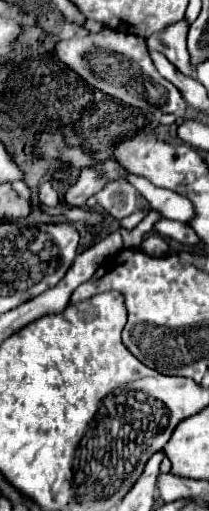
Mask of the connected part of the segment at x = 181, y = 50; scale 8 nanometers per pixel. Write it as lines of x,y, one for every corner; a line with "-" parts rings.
183,18
181,22
175,22
173,26
165,26
165,30
161,30
161,34
151,34
151,38
147,38
147,48
149,50
157,50
161,54
167,56
167,60
171,64
175,64
183,74
193,76
193,68
189,64
189,52
185,46
185,38
187,38
187,20

